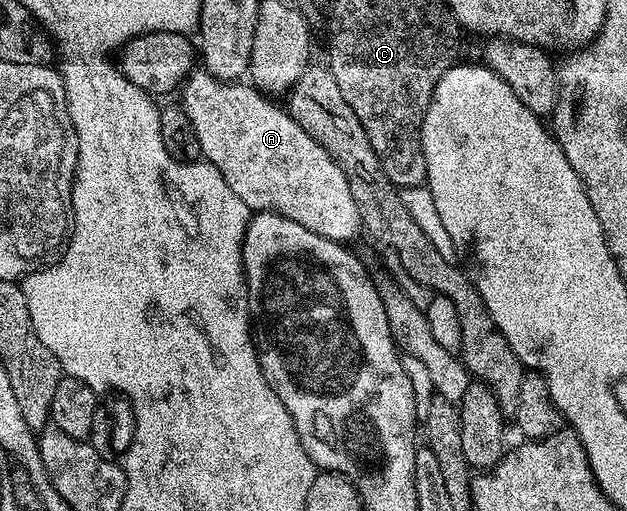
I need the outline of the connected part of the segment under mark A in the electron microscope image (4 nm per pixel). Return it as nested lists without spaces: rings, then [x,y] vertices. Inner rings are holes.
[[[204,68],[194,69],[186,77],[180,94],[179,105],[187,112],[191,128],[195,128],[201,158],[223,172],[223,180],[227,180],[231,192],[235,192],[235,196],[239,196],[250,211],[270,210],[282,214],[287,216],[287,220],[295,220],[295,224],[303,224],[303,228],[311,228],[311,232],[342,244],[362,233],[359,208],[355,208],[351,188],[347,188],[347,176],[343,176],[339,164],[335,164],[331,155],[311,136],[307,136],[303,128],[299,128],[288,109],[281,107],[280,110],[273,103],[276,101],[244,81],[224,82]]]

